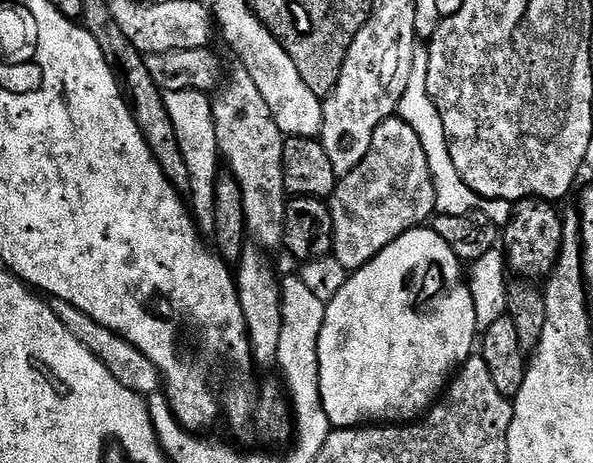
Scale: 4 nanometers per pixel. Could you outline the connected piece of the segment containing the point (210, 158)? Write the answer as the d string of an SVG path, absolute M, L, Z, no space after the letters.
M187 90L170 92L164 96L164 106L167 114L170 115L176 142L191 179L191 189L188 195L193 216L197 219L201 230L211 230L214 224L212 217L214 186L220 169L218 168L218 165L220 167L220 154L213 125L211 100L205 92Z

